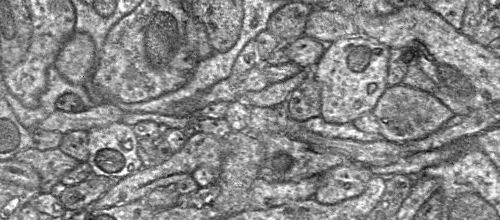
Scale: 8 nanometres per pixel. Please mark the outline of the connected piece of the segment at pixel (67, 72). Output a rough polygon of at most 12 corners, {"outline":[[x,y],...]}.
{"outline":[[74,32],[53,66],[70,83],[92,76],[96,48]]}

